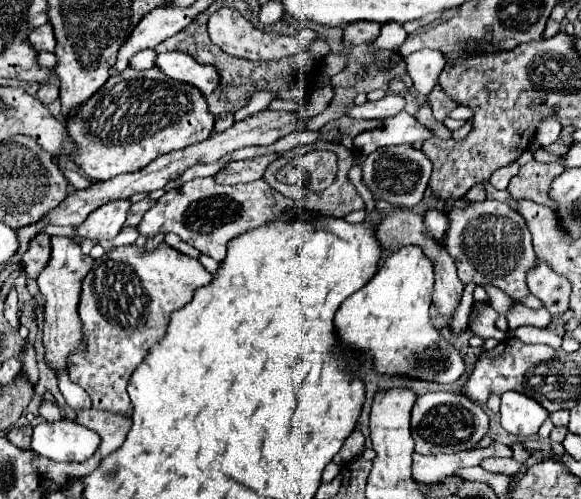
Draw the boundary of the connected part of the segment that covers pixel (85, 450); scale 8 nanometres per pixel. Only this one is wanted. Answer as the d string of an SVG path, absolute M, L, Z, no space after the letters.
M73 420L41 422L33 428L31 450L55 462L85 462L99 446L99 434Z

